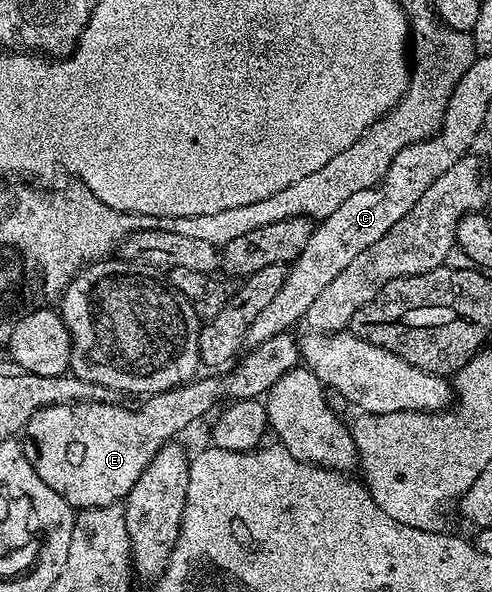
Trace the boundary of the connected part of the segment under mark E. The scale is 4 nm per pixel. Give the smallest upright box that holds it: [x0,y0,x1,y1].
[22,331,301,509]

